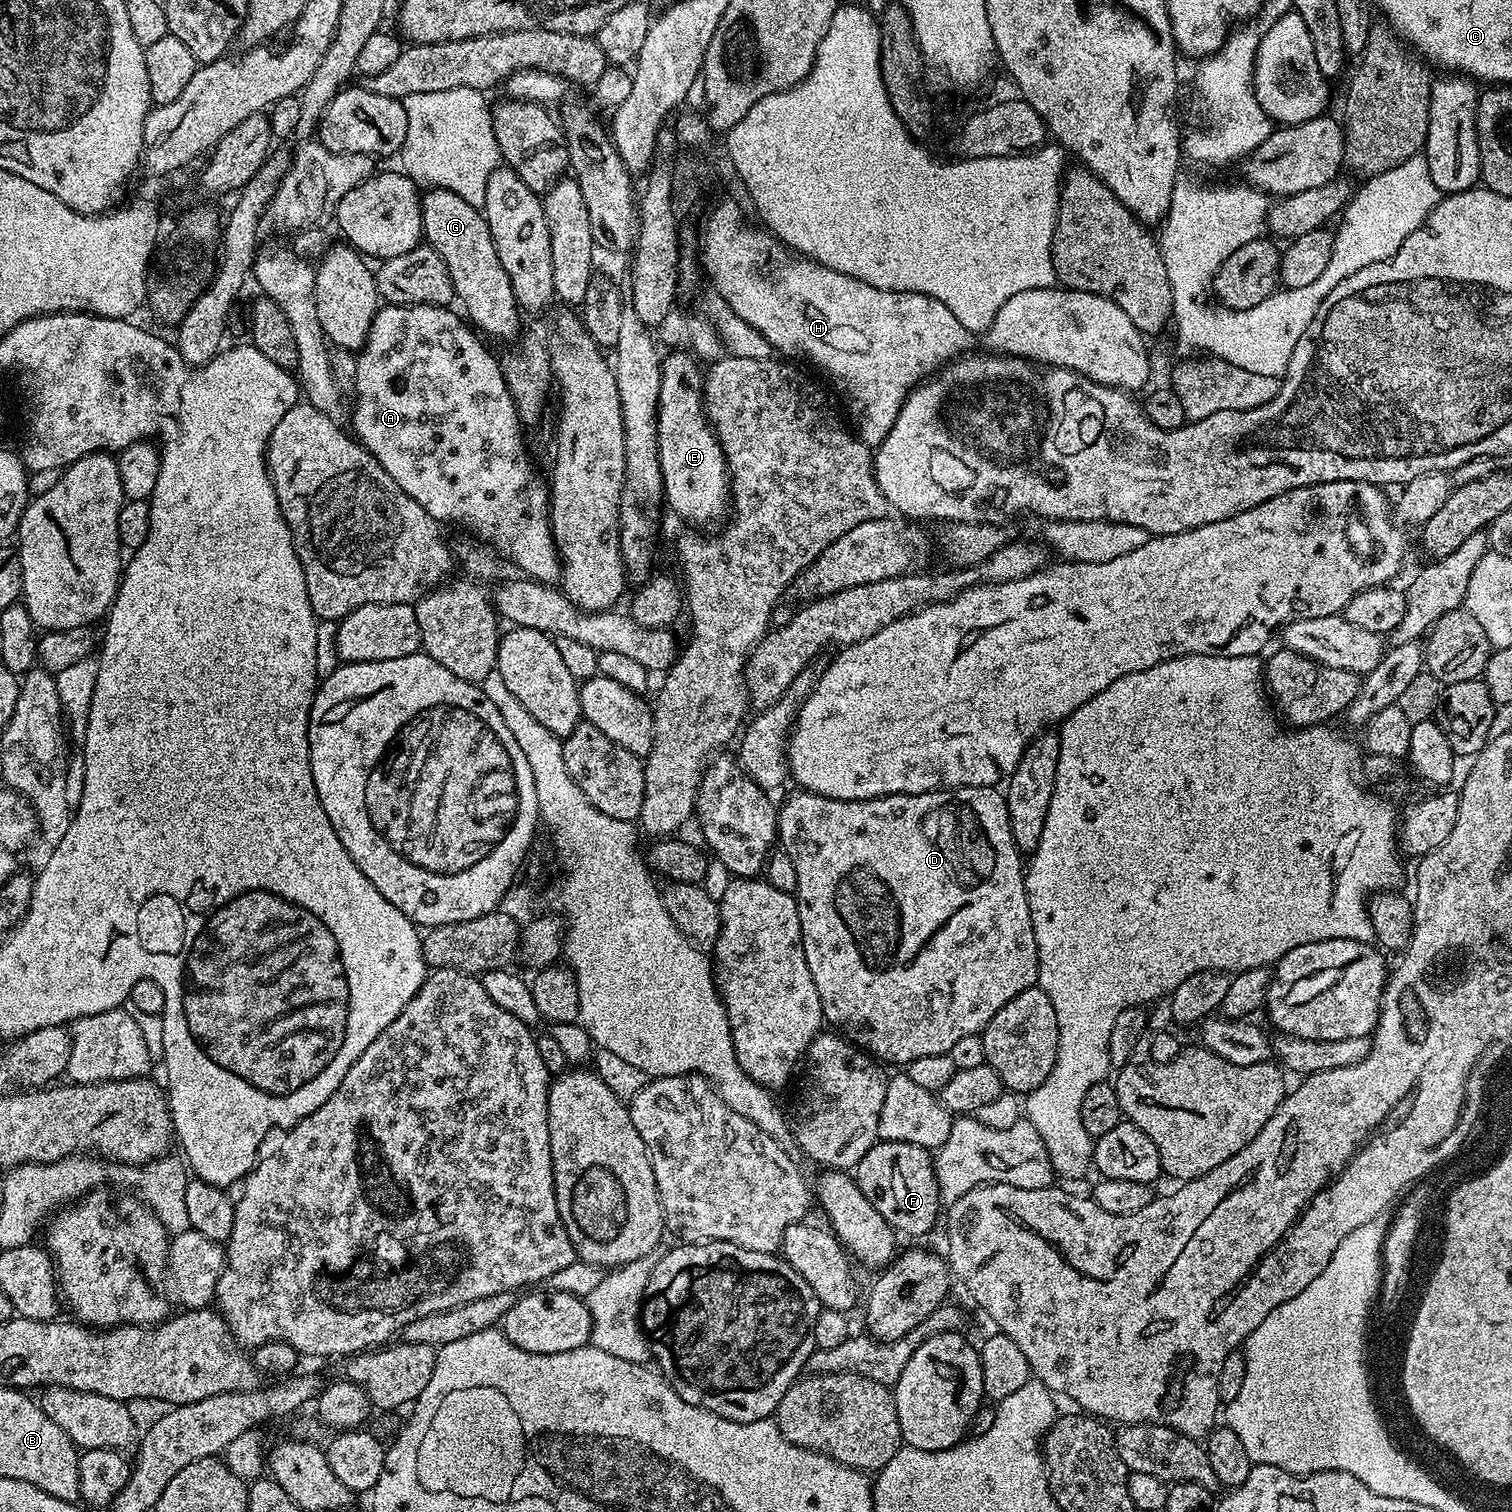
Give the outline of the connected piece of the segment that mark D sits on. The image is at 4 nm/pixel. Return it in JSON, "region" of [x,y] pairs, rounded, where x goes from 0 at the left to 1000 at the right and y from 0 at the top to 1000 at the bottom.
{"region":[[[661,521],[628,521],[620,524],[595,524],[593,526],[579,526],[577,529],[555,529],[554,528],[542,526],[540,524],[526,522],[526,524],[519,532],[517,531],[515,532],[513,550],[515,560],[522,567],[522,570],[525,570],[525,575],[528,578],[525,592],[528,599],[528,607],[530,612],[530,628],[533,631],[533,639],[536,639],[536,647],[538,647],[538,652],[541,652],[541,660],[544,663],[545,674],[548,678],[551,677],[550,680],[554,683],[558,684],[563,690],[576,697],[580,702],[584,702],[585,704],[600,705],[602,702],[604,702],[604,700],[615,700],[615,697],[627,697],[628,692],[631,692],[636,687],[649,685],[651,679],[655,676],[655,673],[657,673],[657,671],[660,671],[660,668],[663,668],[663,665],[665,665],[665,663],[668,663],[668,660],[676,657],[676,655],[682,653],[686,650],[688,645],[687,626],[684,623],[684,612],[681,610],[681,597],[680,596],[680,589],[677,585],[679,574],[677,571],[675,572],[676,564],[671,557],[667,531],[664,529],[664,524]]]}

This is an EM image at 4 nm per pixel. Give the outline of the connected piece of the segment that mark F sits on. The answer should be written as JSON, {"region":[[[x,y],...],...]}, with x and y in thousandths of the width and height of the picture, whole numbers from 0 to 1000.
{"region":[[[582,754],[566,770],[565,780],[578,800],[581,800],[593,815],[611,817],[618,811],[621,804],[622,806],[622,782],[619,778],[618,765],[614,760],[602,755]]]}

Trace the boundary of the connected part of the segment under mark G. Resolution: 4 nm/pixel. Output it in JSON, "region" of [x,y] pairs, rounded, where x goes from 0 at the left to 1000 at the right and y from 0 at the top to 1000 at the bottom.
{"region":[[[294,124],[282,125],[280,128],[278,139],[280,141],[280,158],[282,163],[292,168],[295,179],[298,179],[298,187],[302,192],[301,198],[303,201],[304,198],[307,203],[306,208],[321,223],[341,226],[345,222],[345,204],[341,200],[340,189],[337,189],[337,181],[335,181],[335,178],[329,171],[329,165],[327,163],[327,157],[319,140],[315,136],[308,134],[308,131],[303,131],[303,128]]]}

